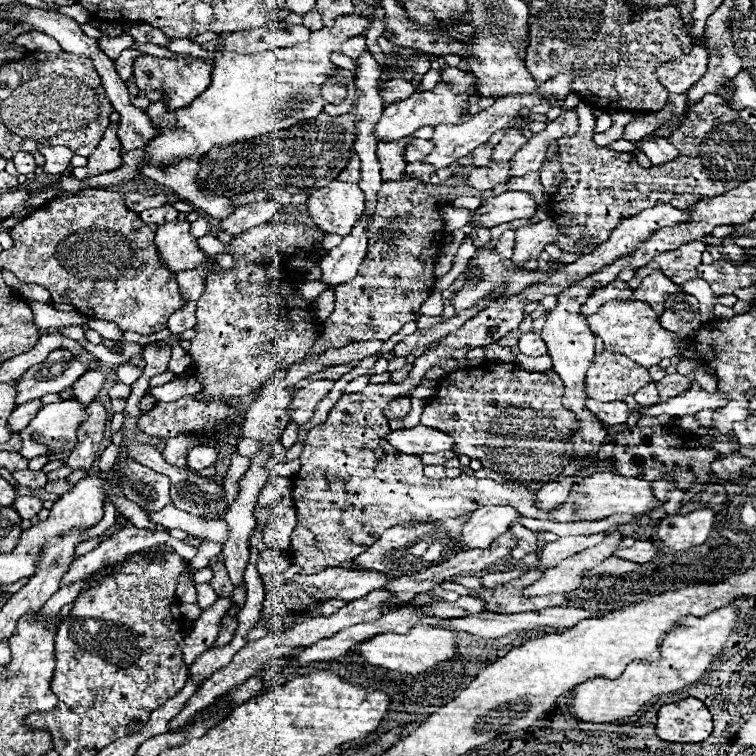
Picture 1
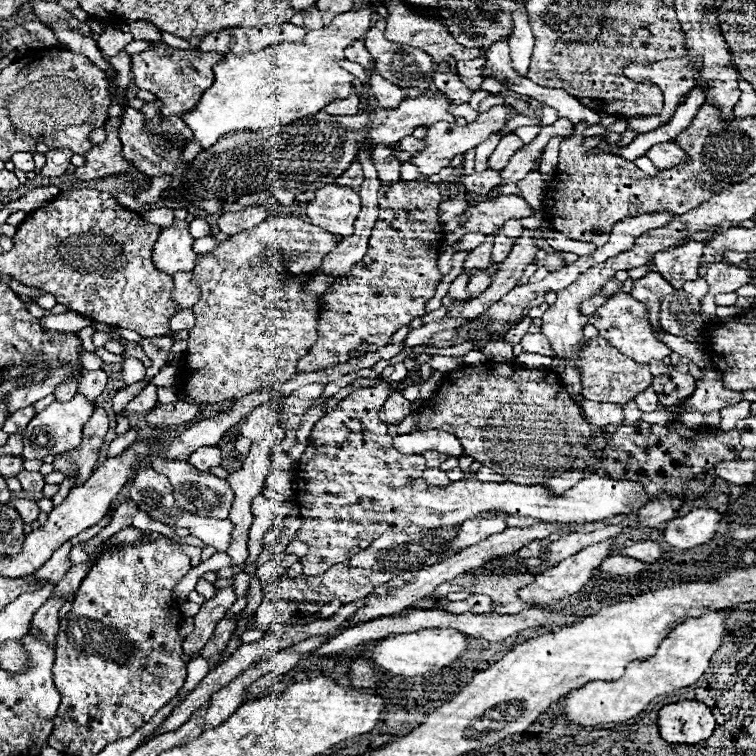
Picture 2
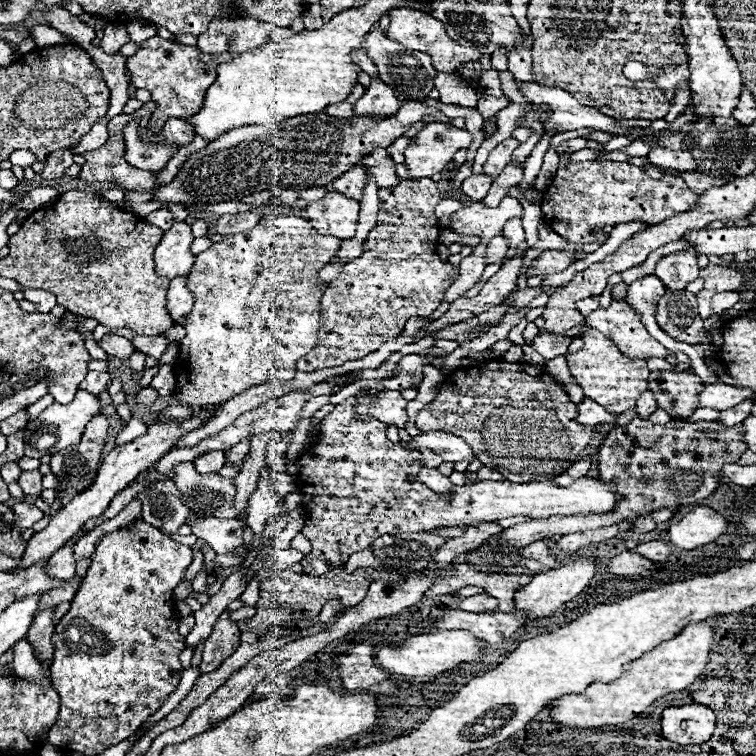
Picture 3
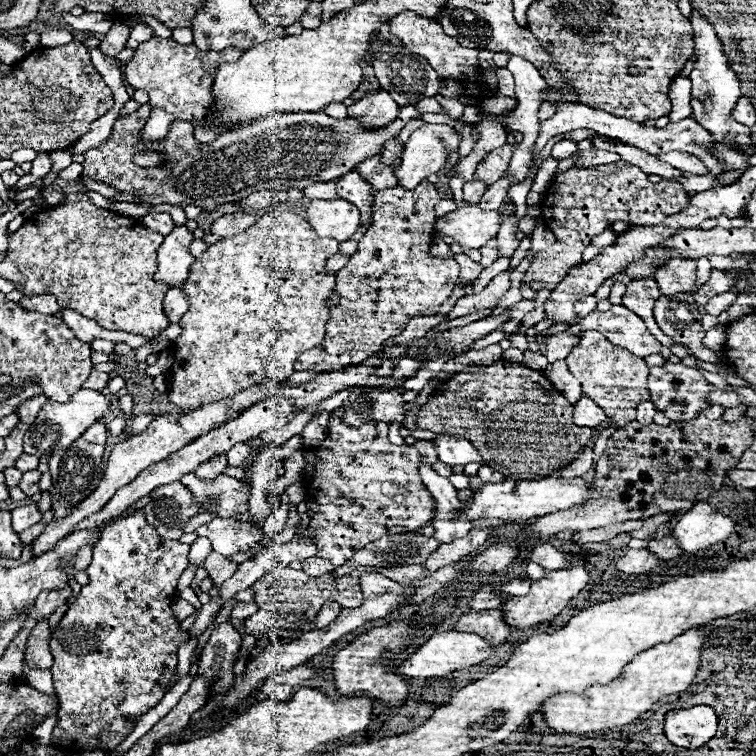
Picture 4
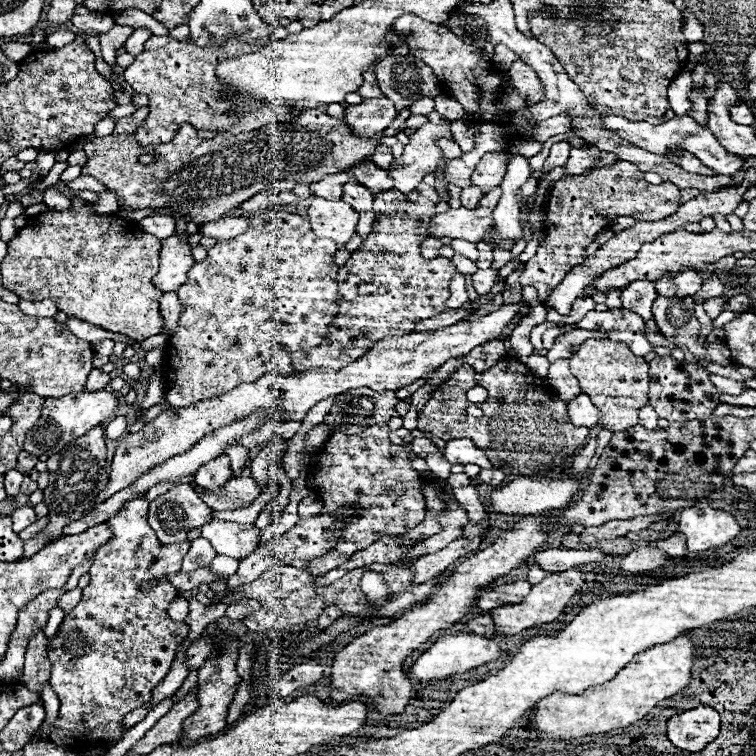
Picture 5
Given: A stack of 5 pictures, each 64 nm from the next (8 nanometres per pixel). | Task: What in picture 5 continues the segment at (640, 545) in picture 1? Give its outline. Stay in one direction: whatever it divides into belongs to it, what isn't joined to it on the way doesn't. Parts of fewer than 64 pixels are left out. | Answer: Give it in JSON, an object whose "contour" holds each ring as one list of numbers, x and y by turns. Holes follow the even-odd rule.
{"contour":[[676,532,674,536,670,536,670,538,656,540,652,546,664,550,670,558,676,558,676,556,684,556,684,554,686,554,686,542,684,542,684,536,678,534,678,532]]}

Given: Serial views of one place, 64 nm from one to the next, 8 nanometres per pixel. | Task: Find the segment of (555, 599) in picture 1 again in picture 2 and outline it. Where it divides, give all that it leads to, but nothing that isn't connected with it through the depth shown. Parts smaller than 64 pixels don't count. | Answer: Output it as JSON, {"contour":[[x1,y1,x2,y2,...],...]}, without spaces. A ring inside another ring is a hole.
{"contour":[[465,572,460,576,460,580,453,582,444,582,432,593,433,596,445,596,454,592,454,583,462,586,470,586,470,592,480,592,480,594,488,594,494,602,494,610,498,614,518,614,522,610,534,608,534,604,522,602,516,594,520,588,527,586,535,580,535,574,517,573,502,575,474,575,471,572]]}

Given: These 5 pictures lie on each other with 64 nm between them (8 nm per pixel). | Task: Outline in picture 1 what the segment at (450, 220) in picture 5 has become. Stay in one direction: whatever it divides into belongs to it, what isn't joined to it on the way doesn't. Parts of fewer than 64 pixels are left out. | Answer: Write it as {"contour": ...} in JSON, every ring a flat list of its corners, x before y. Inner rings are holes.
{"contour":[[510,190,484,200,482,206,472,212,472,216,476,214,480,216,476,220,476,226,492,228,504,222,512,222,516,218,532,218,536,214,536,200,530,192]]}

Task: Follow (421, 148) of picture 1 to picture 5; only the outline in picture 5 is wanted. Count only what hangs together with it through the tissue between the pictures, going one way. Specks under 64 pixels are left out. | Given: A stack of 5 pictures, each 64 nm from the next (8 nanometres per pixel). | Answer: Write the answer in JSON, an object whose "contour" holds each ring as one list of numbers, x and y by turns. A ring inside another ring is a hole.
{"contour":[[380,144,380,146,376,148,372,160,374,160,374,164,378,164,380,168,390,168,390,166,392,166,392,160,394,160,394,158,392,158,392,150,390,150,388,146]]}

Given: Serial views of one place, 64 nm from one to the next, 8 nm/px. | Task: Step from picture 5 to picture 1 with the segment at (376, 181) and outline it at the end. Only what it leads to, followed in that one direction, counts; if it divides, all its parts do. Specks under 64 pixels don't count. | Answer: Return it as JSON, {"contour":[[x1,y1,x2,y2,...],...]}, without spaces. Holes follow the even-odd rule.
{"contour":[[412,136,392,140,392,142,378,142,378,160,382,166,382,178,384,180,402,180,406,160,404,160,404,148,410,144]]}

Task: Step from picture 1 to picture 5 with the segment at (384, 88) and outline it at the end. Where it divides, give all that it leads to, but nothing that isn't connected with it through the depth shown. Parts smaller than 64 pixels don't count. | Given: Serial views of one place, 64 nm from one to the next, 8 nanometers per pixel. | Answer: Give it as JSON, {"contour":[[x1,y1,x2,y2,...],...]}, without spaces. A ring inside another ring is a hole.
{"contour":[[382,96,382,98,364,98,360,104,350,104,344,110,344,122,358,132,358,136,374,136,386,126,394,122,398,116,398,110,394,108,392,100]]}

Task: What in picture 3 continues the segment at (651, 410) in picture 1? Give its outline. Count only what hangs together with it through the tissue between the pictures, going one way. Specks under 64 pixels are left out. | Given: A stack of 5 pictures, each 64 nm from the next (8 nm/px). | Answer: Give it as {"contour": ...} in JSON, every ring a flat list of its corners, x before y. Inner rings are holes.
{"contour":[[718,378,718,380,712,382,712,384,704,384,704,390,698,394,698,406,700,406,700,408,728,410,728,408,740,404,744,398,752,398,752,390,724,384,724,382]]}

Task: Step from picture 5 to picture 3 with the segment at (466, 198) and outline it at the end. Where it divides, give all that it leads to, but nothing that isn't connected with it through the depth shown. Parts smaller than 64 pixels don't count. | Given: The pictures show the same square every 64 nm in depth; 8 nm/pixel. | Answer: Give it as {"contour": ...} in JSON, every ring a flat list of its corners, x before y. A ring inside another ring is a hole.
{"contour":[[472,174,470,178,466,178,462,182,462,192,472,200,482,200,484,194,490,190,492,182,494,180,490,176,486,176,486,174]]}

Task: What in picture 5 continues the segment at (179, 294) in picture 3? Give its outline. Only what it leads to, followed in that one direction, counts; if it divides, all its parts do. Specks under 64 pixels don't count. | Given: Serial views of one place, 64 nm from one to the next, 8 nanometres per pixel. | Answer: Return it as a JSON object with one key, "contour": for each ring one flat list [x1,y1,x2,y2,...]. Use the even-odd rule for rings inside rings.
{"contour":[[166,292,160,300,160,314,164,318,164,330,174,330,178,326,178,318,182,314,182,302,176,292]]}

